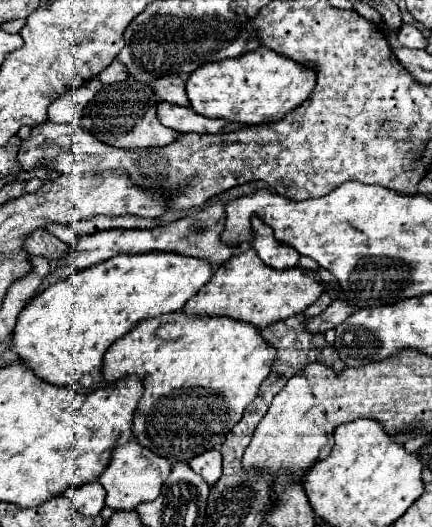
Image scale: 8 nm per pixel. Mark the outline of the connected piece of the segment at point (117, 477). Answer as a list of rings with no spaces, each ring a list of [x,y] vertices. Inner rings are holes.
[[[130,439],[124,445],[118,445],[112,451],[106,471],[102,471],[102,475],[98,477],[98,483],[106,489],[106,505],[112,507],[114,511],[118,511],[118,509],[132,511],[132,509],[136,509],[138,503],[154,501],[160,495],[160,487],[170,473],[170,465],[172,463],[168,459],[158,457],[150,449],[142,447],[136,439]]]

